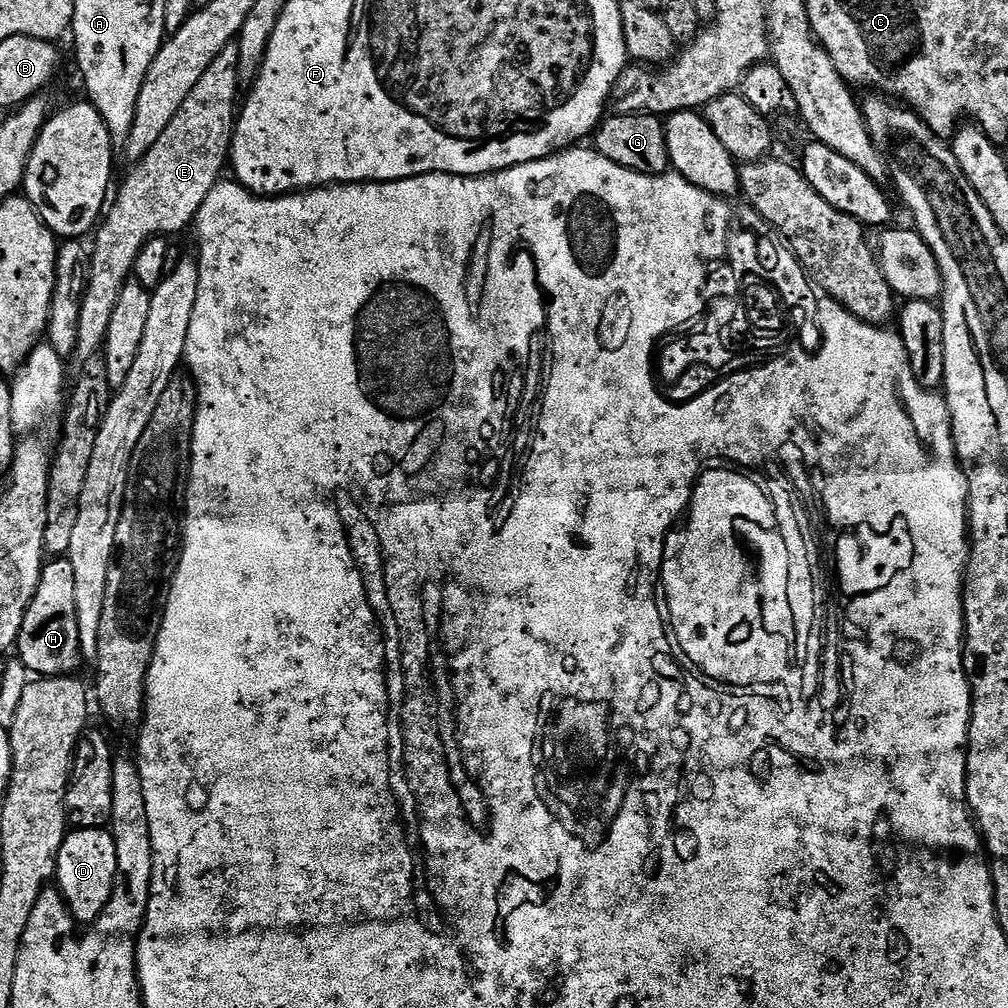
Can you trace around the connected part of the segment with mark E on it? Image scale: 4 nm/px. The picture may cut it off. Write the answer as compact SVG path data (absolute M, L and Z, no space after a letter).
M233 42L226 46L226 50L222 50L222 54L218 54L218 58L214 58L214 62L210 62L210 66L206 66L206 74L198 78L198 86L190 90L178 114L170 118L170 126L162 130L162 138L158 138L158 142L154 142L154 146L150 146L148 153L133 167L136 169L125 178L116 201L114 196L106 215L99 221L94 232L96 241L93 242L92 248L90 244L88 285L82 298L82 314L78 314L78 342L74 353L77 361L88 360L103 349L106 330L110 328L110 317L114 314L118 294L135 273L136 259L142 246L146 246L148 240L171 237L171 232L180 232L187 224L189 227L195 221L202 202L206 202L206 194L210 194L212 187L221 179L220 171L226 168L226 161L230 156L232 133L238 115L236 86L240 83L238 46Z

